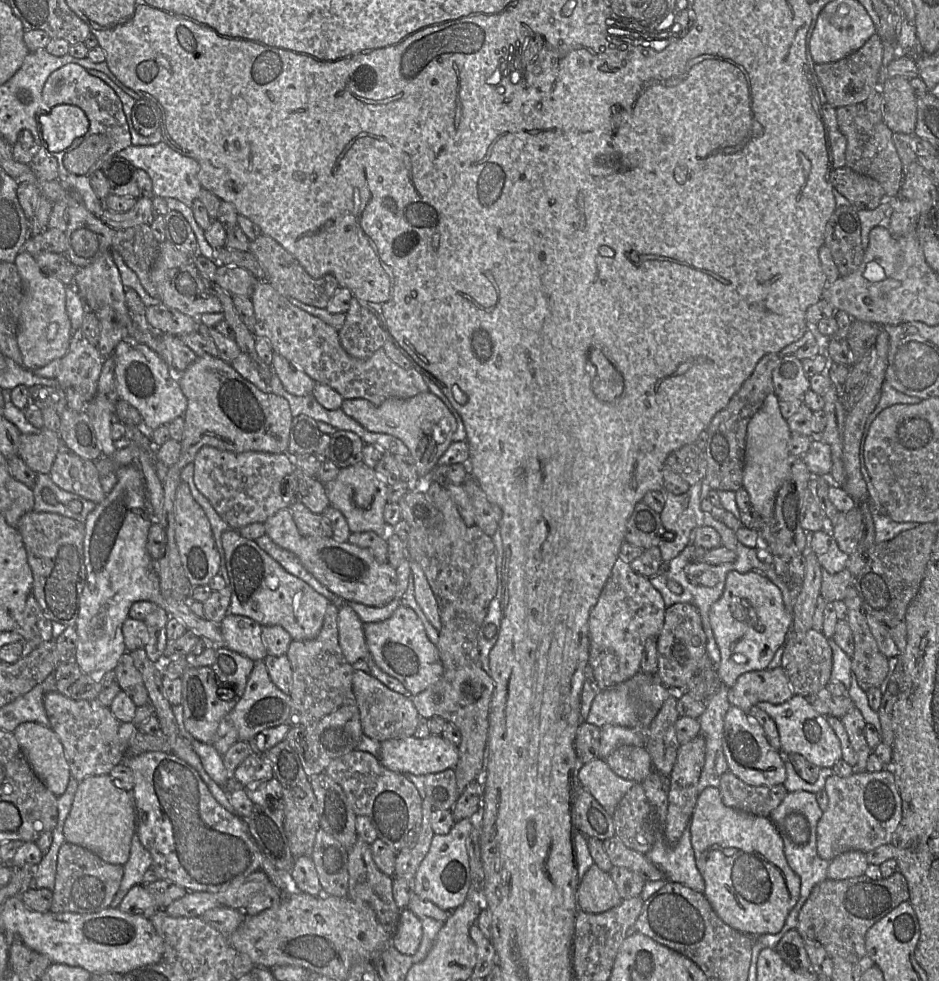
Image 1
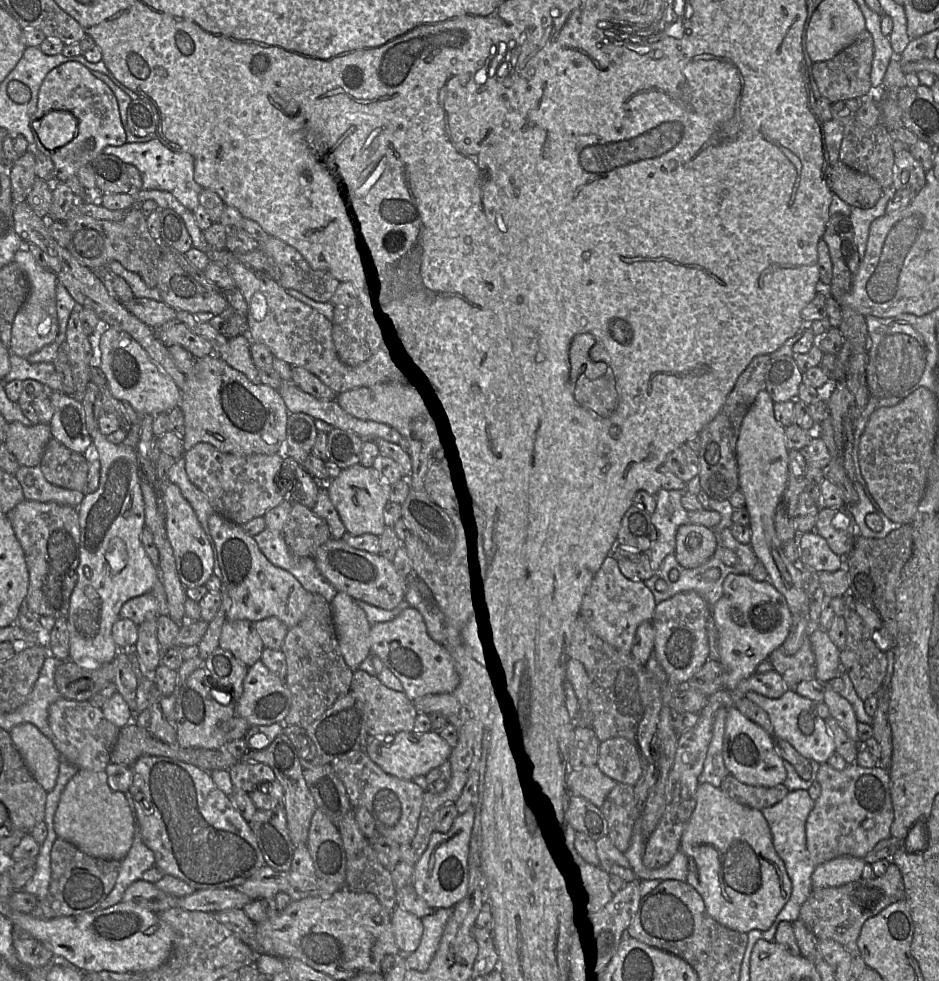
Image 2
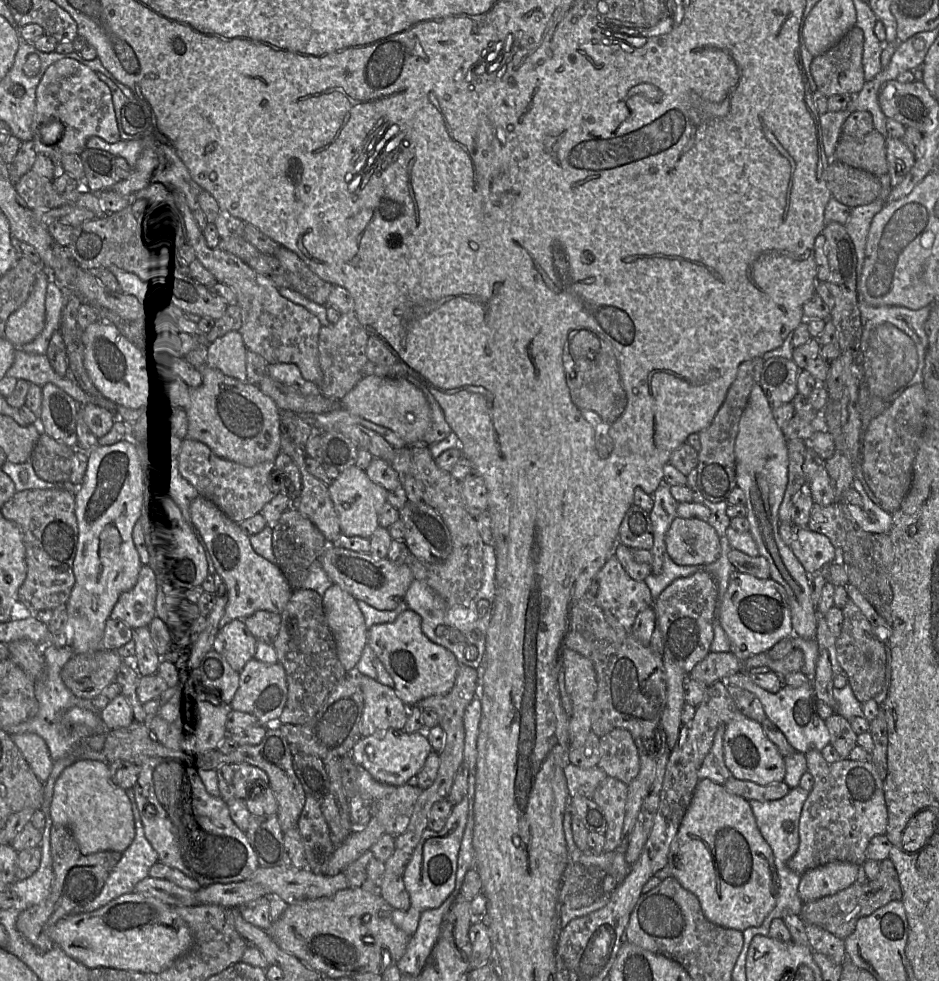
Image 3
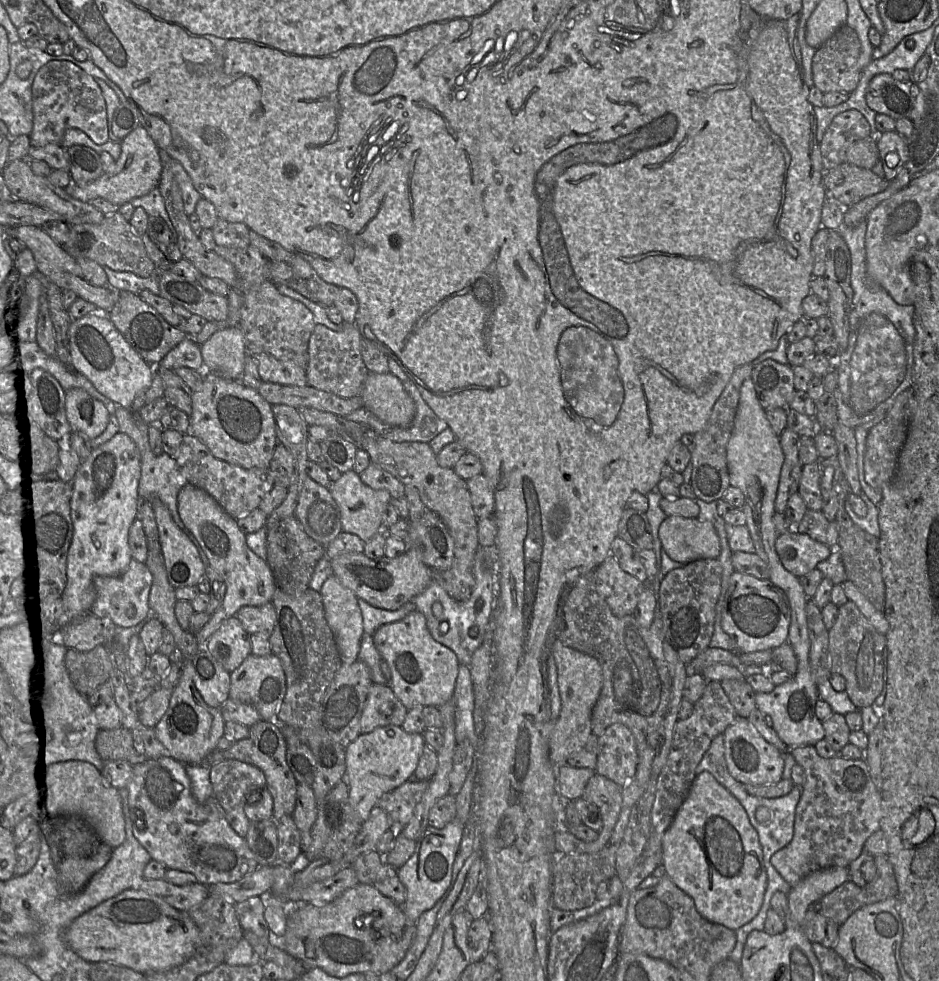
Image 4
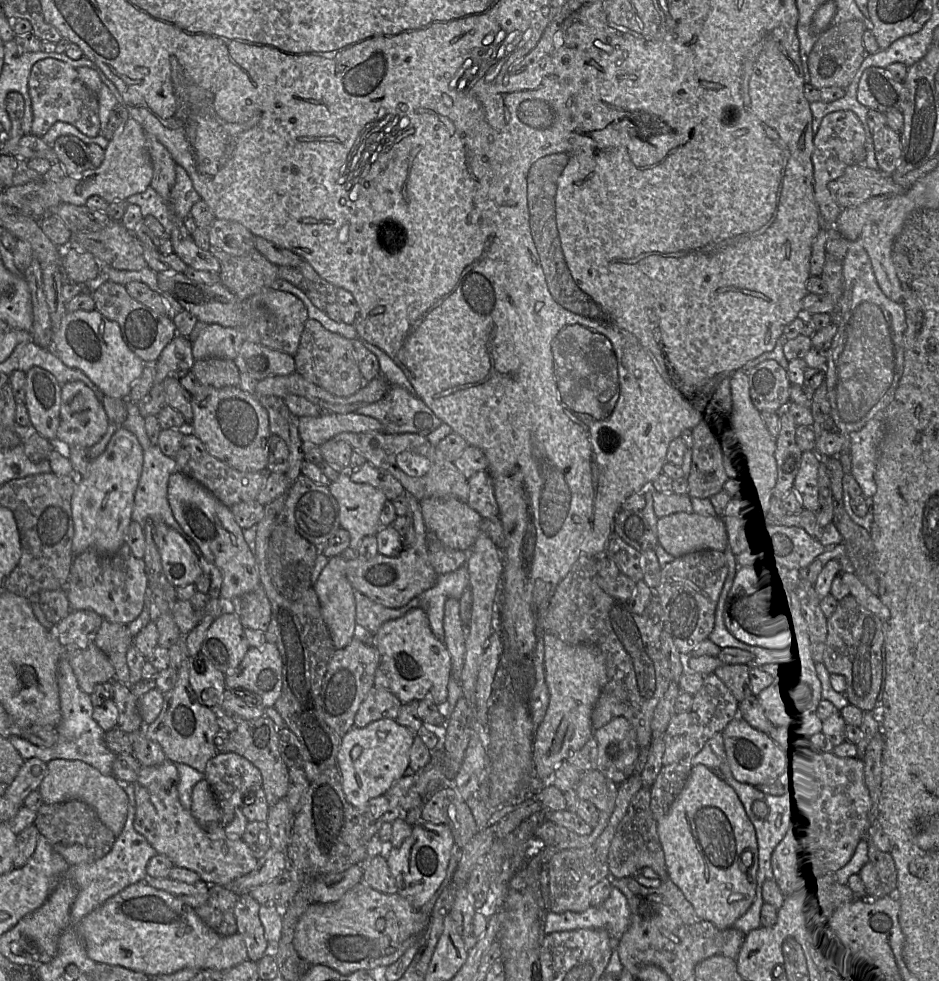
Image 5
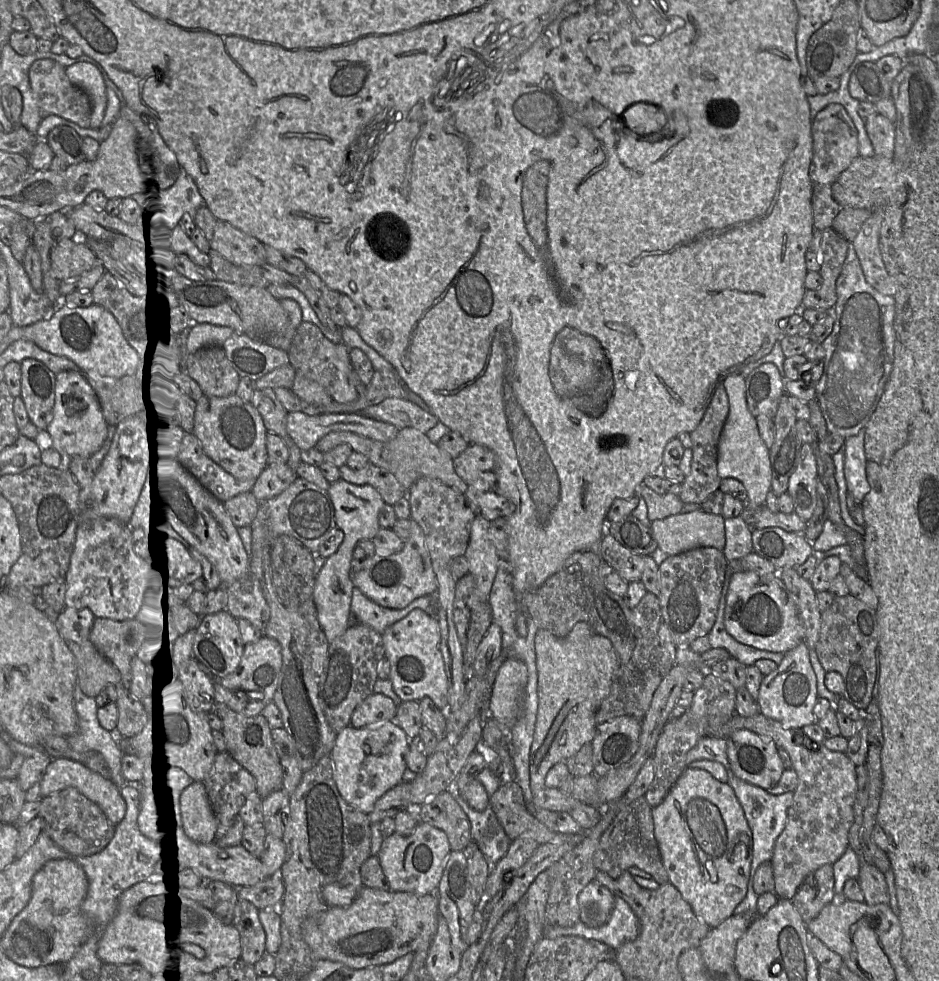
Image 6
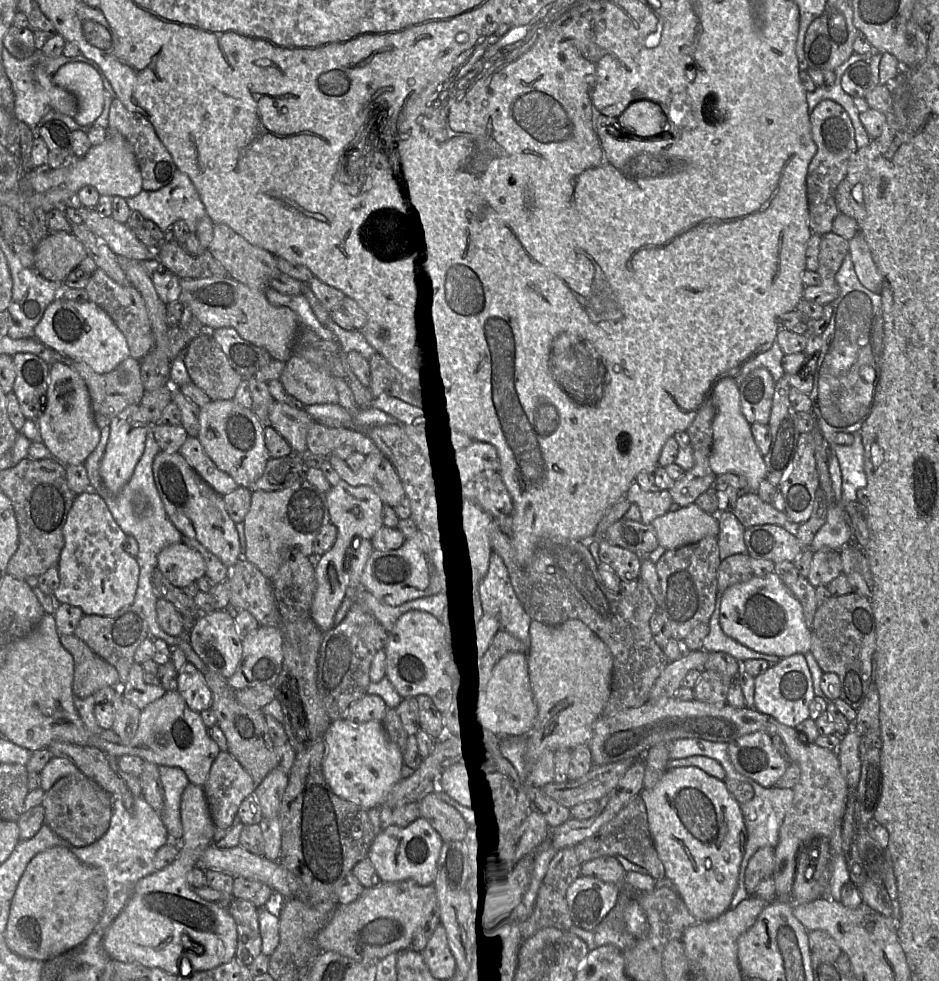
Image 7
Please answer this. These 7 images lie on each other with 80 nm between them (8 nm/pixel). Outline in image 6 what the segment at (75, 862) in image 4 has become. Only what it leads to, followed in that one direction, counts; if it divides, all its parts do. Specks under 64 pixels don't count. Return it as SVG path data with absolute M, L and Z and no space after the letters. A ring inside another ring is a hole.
M67 787L43 797L38 816L43 821L43 830L72 857L91 856L101 852L112 840L113 825L101 808L74 787Z

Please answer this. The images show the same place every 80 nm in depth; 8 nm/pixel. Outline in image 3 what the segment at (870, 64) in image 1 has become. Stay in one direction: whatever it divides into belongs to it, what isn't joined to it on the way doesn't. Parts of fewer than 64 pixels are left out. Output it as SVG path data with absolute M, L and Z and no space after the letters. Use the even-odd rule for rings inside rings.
M855 26L850 29L832 48L812 59L810 71L817 90L826 97L840 94L857 94L866 80L862 63L864 34Z

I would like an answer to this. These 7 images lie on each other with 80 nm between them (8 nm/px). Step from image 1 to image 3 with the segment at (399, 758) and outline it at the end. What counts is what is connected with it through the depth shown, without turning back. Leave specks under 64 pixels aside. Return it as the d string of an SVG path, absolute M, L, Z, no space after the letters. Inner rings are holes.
M389 729L361 737L350 753L352 760L365 768L371 776L384 784L401 786L417 776L429 753L433 751L425 732L406 733Z

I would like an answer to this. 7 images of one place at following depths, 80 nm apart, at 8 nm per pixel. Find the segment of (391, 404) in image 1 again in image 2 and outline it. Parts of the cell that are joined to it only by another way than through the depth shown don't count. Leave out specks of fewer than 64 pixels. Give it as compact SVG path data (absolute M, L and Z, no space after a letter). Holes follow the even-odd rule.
M378 383L340 393L336 401L350 415L361 420L384 423L396 429L407 441L407 452L411 458L412 471L407 478L411 489L424 490L424 479L437 457L443 440L445 405L429 386Z

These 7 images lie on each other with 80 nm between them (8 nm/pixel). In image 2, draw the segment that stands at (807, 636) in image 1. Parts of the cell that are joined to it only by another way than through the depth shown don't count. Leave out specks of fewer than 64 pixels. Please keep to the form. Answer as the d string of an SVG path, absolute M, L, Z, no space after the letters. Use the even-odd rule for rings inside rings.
M808 638L795 654L785 654L780 646L767 660L773 665L773 670L781 675L788 690L794 691L802 681L816 679L816 661Z

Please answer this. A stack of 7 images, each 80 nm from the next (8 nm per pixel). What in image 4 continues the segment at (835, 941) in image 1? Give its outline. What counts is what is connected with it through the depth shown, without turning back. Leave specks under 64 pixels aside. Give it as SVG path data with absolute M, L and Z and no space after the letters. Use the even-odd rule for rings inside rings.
M877 855L870 857L876 866L876 876L874 879L865 884L864 887L858 887L851 881L847 881L837 887L832 892L822 897L815 907L818 912L829 920L832 920L837 926L841 926L856 911L866 906L884 901L889 898L896 898L898 894L898 886L893 866L889 862L887 855Z

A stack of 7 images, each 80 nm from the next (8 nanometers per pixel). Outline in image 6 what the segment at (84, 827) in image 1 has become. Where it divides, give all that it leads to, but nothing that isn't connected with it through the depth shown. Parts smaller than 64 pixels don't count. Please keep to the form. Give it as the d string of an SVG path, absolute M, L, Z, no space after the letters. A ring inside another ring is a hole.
M68 758L52 759L40 781L40 786L43 797L67 787L76 788L85 797L96 803L115 826L123 820L126 814L126 803L120 794L119 788L110 779L105 779L83 764Z

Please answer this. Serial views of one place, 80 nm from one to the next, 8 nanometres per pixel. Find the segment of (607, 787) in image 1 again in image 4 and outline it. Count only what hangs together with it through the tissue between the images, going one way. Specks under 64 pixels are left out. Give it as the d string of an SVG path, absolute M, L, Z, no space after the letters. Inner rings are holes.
M568 763L556 766L557 790L566 800L582 798L589 779L596 773L595 769L578 768Z

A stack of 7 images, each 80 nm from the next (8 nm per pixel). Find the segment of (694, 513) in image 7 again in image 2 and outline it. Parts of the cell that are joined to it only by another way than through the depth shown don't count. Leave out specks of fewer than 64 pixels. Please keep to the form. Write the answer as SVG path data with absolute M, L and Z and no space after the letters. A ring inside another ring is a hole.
M686 523L676 532L674 555L685 568L694 568L713 557L717 548L712 528L702 524Z

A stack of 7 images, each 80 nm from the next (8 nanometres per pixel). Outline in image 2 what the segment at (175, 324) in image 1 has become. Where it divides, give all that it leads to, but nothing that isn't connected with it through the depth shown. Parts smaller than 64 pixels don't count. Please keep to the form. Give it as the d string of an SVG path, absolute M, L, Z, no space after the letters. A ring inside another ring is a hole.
M134 297L128 302L121 302L125 308L150 327L159 327L176 320L177 311L163 301Z

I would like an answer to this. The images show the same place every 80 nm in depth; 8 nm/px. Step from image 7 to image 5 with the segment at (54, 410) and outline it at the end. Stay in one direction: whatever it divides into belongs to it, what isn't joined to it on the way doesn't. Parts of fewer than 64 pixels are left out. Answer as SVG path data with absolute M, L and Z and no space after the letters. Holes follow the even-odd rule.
M74 381L61 386L57 439L69 447L90 448L104 436L108 426L101 401L85 383Z

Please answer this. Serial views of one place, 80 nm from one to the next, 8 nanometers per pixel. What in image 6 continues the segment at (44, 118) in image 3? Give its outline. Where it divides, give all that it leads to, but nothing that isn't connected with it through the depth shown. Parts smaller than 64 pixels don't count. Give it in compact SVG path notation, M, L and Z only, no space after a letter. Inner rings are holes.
M52 59L36 60L29 70L30 85L35 94L43 118L59 116L82 128L90 128L92 105L88 94L70 82L65 68Z

